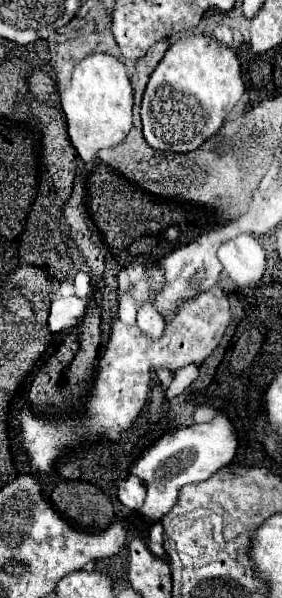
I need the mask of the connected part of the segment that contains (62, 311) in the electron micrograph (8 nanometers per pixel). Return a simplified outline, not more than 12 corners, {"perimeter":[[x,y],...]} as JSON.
{"perimeter":[[56,298],[48,328],[60,332],[76,326],[92,298]]}

